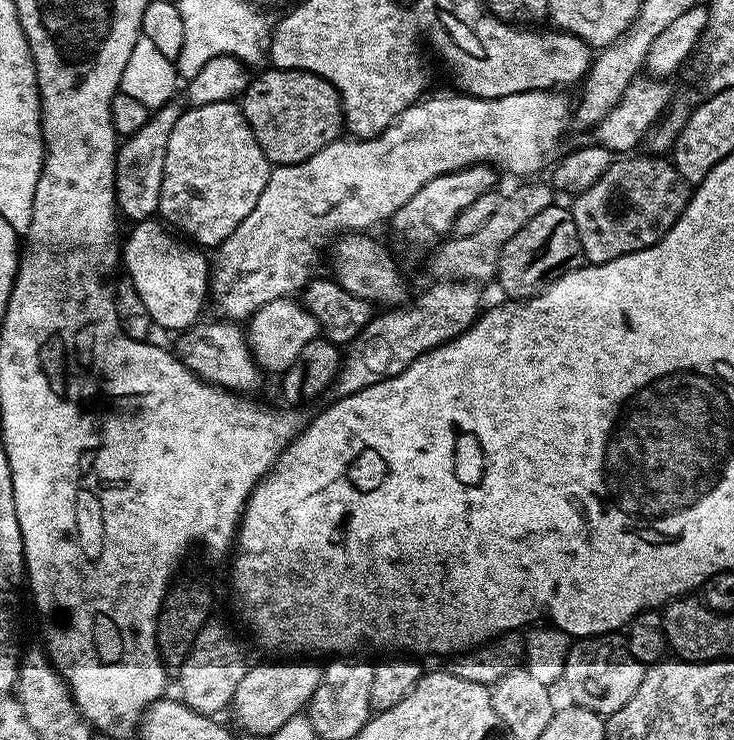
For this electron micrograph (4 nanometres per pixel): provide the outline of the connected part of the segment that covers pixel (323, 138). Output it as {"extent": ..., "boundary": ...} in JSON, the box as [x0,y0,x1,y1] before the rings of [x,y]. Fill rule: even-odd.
{"extent":[242,67,345,165],"boundary":[[[269,67],[253,79],[242,95],[244,117],[269,165],[297,164],[341,139],[345,131],[340,91],[314,73]]]}

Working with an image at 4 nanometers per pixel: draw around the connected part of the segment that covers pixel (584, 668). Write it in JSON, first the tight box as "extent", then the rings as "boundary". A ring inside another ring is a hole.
{"extent":[562,638,645,718],"boundary":[[[584,638],[573,643],[568,650],[562,681],[563,687],[568,687],[575,707],[594,710],[605,718],[622,710],[622,706],[634,698],[634,690],[642,686],[645,669],[645,665],[639,664],[630,654],[623,639],[612,639],[616,638]]]}

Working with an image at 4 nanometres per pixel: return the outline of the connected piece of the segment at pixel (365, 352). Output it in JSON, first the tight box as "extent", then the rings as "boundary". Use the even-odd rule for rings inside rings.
{"extent":[330,280,481,400],"boundary":[[[441,280],[433,283],[433,288],[428,288],[421,294],[418,304],[411,304],[393,309],[384,310],[381,314],[373,315],[368,321],[368,325],[360,331],[357,340],[353,340],[347,345],[340,361],[340,373],[336,375],[335,382],[332,383],[330,396],[332,400],[341,400],[358,390],[366,390],[366,386],[374,386],[376,382],[382,382],[386,378],[394,378],[394,374],[402,374],[410,362],[414,362],[422,354],[426,354],[430,349],[444,344],[447,340],[454,340],[461,336],[471,324],[481,315],[480,292],[475,283],[463,280]]]}

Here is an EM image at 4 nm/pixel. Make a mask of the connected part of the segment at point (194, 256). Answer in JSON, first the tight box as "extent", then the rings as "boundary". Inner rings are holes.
{"extent":[121,219,211,332],"boundary":[[[157,219],[137,221],[132,228],[121,251],[127,279],[141,295],[155,327],[174,332],[187,331],[199,321],[204,302],[208,300],[211,281],[209,259],[206,260],[201,249],[180,242],[180,238]]]}

